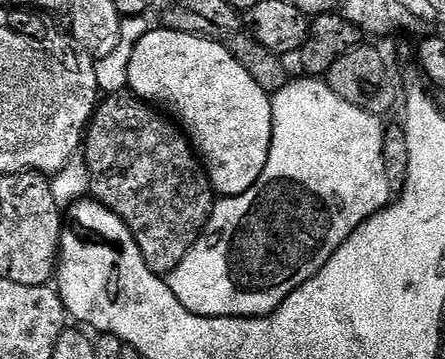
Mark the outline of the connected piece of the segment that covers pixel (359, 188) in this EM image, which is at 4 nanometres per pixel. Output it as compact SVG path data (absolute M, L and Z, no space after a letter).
M316 77L293 78L284 88L271 96L272 100L272 144L270 153L266 161L266 169L262 169L262 177L258 177L255 187L246 189L246 193L224 197L213 206L212 216L208 218L206 233L200 236L200 241L192 246L186 253L183 264L172 270L172 274L167 276L168 288L186 305L186 309L193 311L195 315L202 315L213 319L214 317L230 317L239 315L241 317L259 317L269 315L271 311L277 311L282 305L282 301L291 291L296 291L303 283L310 281L334 257L334 253L346 242L358 229L370 218L376 215L383 207L387 207L394 195L394 187L390 182L390 176L384 167L384 146L385 128L380 128L381 120L375 115L366 113L350 101L342 101L330 88L327 82Z

